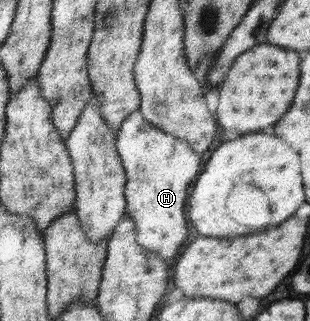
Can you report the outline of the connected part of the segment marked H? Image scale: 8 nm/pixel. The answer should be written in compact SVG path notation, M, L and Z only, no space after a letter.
M140 110L129 115L117 133L117 149L121 155L128 183L127 213L136 222L140 245L171 262L187 240L187 194L198 178L203 158L195 149L176 136L171 136L145 120Z

